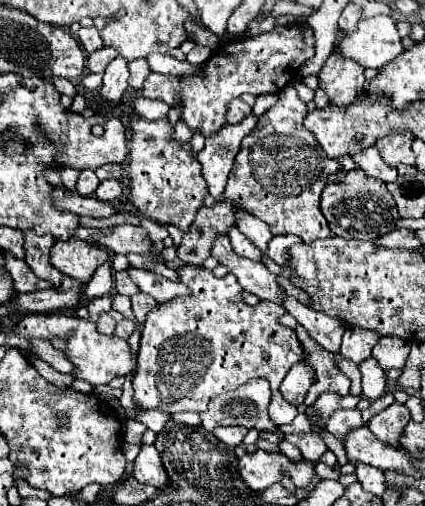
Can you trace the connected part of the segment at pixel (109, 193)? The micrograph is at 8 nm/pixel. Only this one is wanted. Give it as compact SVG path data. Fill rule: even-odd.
M109 179L109 181L101 181L97 191L95 191L95 197L99 201L107 201L111 203L113 199L117 199L121 195L121 183L117 179Z

